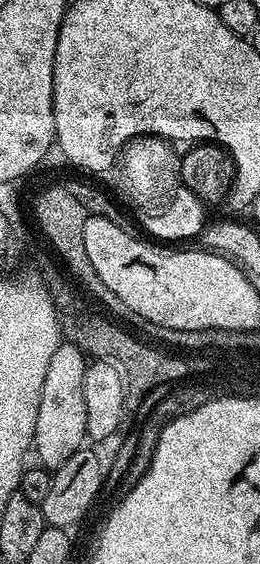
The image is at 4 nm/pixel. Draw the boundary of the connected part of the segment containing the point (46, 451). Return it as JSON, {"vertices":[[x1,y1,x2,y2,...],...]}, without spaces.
{"vertices":[[62,341,47,364,47,376,43,380,37,423,33,433,33,446,45,468,62,466,71,455,86,445,87,404,83,400,83,376,87,365,84,352,69,341]]}

